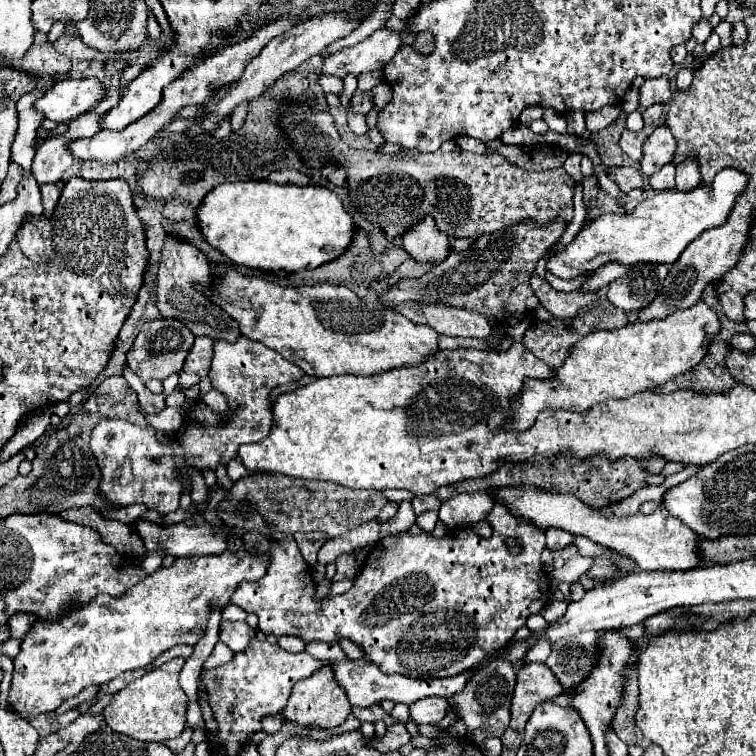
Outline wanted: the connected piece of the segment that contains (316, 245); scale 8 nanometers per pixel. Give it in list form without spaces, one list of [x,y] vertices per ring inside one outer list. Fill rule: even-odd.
[[[273,182],[215,186],[197,206],[197,226],[207,244],[233,264],[271,272],[313,270],[335,260],[351,244],[353,236],[353,220],[331,190]]]

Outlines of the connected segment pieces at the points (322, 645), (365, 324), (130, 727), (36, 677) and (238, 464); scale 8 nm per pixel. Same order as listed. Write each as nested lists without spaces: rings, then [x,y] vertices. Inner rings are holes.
[[[309,642],[305,652],[311,654],[313,658],[321,658],[321,660],[327,660],[327,658],[347,660],[347,654],[335,642],[331,642],[331,644],[327,644],[327,642]]]
[[[223,266],[215,268],[215,284],[207,290],[207,296],[219,304],[231,318],[235,318],[241,326],[243,336],[251,340],[263,342],[267,348],[277,350],[285,360],[299,366],[307,376],[339,376],[339,374],[355,374],[355,376],[373,376],[379,372],[387,372],[393,368],[415,366],[425,362],[439,350],[439,334],[429,326],[413,324],[409,318],[403,318],[389,308],[385,308],[379,300],[363,300],[347,286],[333,284],[313,284],[313,286],[279,286],[267,278],[243,276],[235,270],[227,270]]]
[[[173,658],[163,666],[151,670],[147,676],[129,682],[113,702],[103,710],[107,724],[121,734],[127,734],[145,742],[165,742],[183,734],[187,726],[187,694],[179,686],[179,672],[185,658]]]
[[[241,546],[237,552],[227,548],[221,554],[175,558],[169,568],[161,566],[157,572],[143,578],[143,582],[137,582],[127,594],[123,594],[123,598],[97,596],[91,604],[85,604],[81,610],[75,610],[57,622],[37,620],[21,640],[21,652],[13,660],[15,670],[9,696],[11,708],[19,716],[31,720],[43,712],[57,710],[63,700],[77,696],[91,684],[101,686],[121,672],[151,664],[175,644],[197,644],[197,640],[205,634],[213,608],[225,608],[241,582],[255,582],[263,578],[263,574],[267,574],[267,562],[269,554],[251,552],[247,546]]]
[[[232,459],[228,463],[226,470],[228,477],[234,482],[251,474],[251,472],[245,468],[240,460],[238,461],[235,459]]]

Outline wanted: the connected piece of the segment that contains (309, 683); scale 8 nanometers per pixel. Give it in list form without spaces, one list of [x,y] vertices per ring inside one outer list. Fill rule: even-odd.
[[[321,666],[319,670],[315,670],[315,674],[311,674],[311,678],[297,682],[283,710],[283,716],[287,720],[295,720],[299,724],[309,724],[309,726],[321,726],[321,728],[339,726],[345,722],[349,714],[351,714],[351,704],[347,702],[347,696],[343,694],[343,686],[335,682],[335,676],[331,674],[331,666]]]

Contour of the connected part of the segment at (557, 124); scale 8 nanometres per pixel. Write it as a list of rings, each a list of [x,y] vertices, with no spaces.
[[[552,108],[543,109],[543,120],[547,122],[550,130],[553,130],[559,134],[564,134],[567,132],[567,124],[564,116]]]

